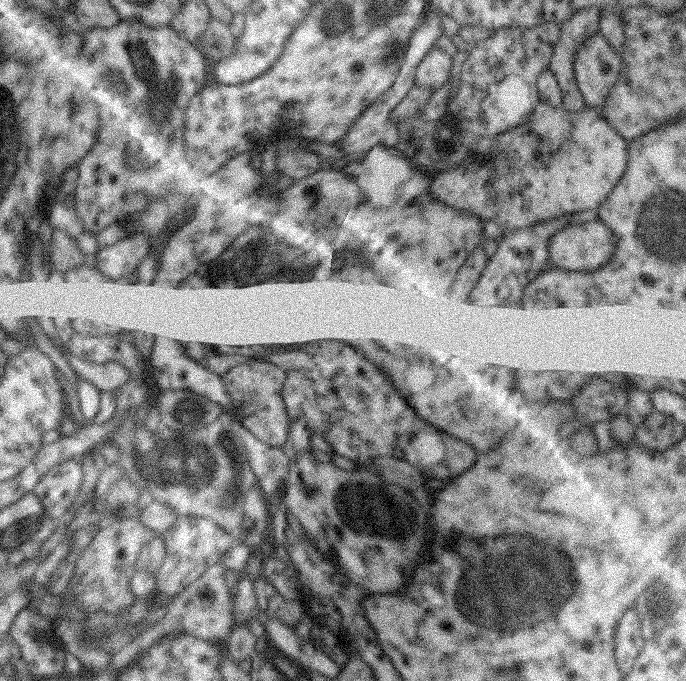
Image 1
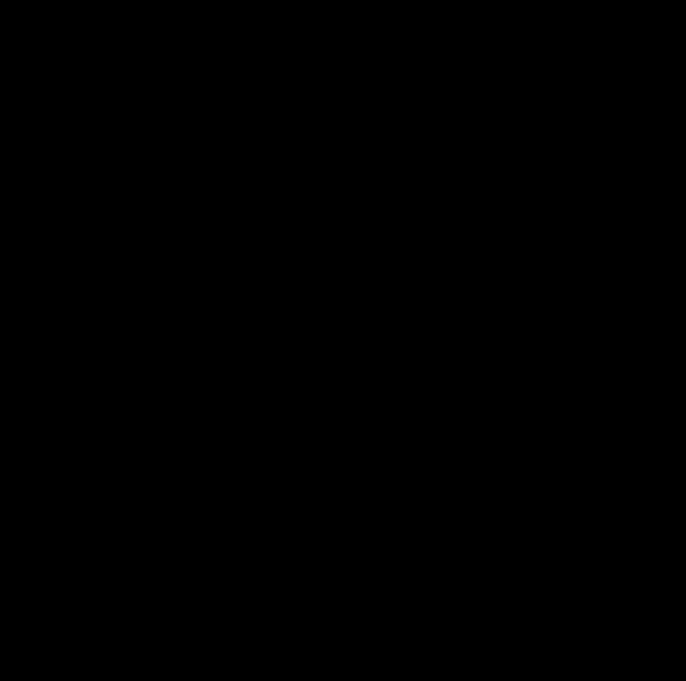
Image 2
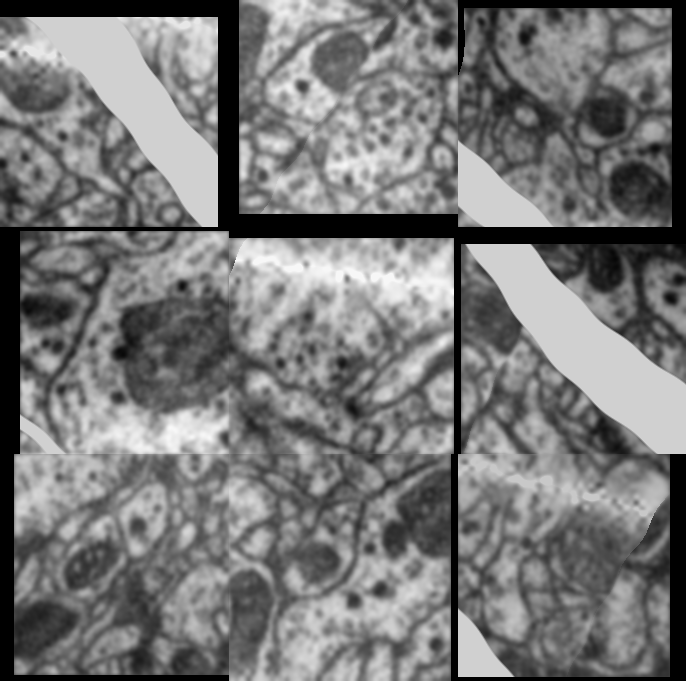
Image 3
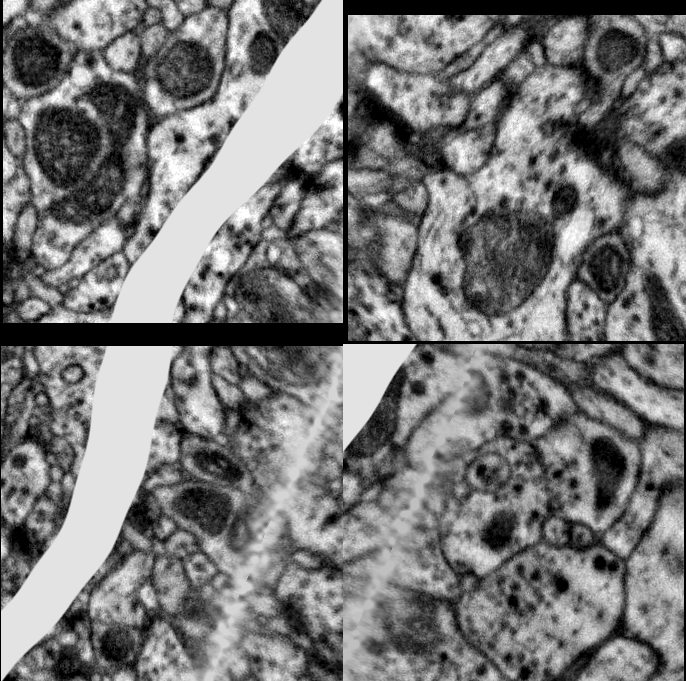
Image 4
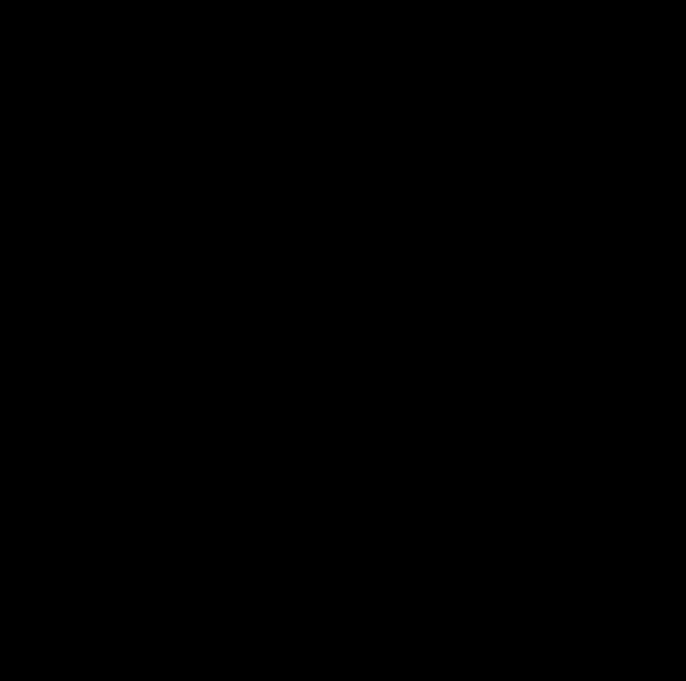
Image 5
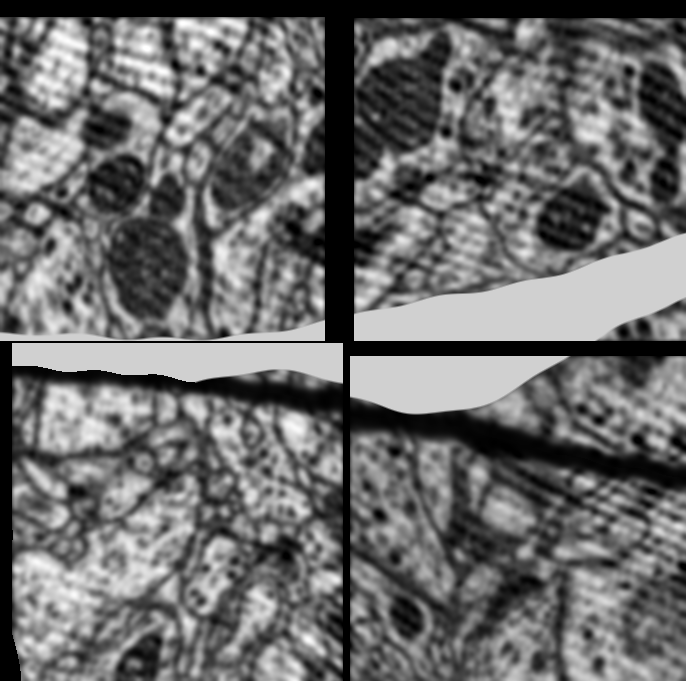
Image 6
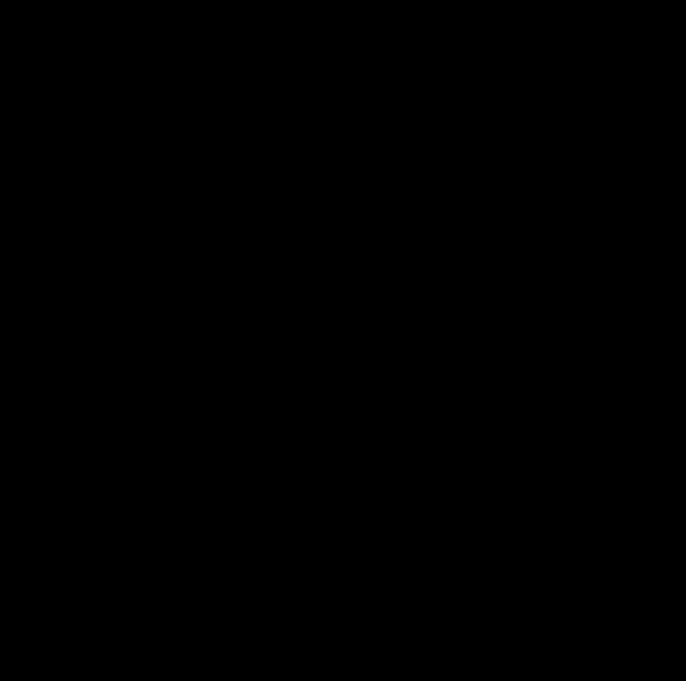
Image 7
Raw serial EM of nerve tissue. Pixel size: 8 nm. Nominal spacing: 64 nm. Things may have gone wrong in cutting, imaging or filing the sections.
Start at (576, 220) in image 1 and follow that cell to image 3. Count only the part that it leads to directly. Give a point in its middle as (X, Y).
(401, 376)

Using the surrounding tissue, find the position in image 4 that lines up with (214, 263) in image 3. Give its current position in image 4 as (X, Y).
(520, 171)

